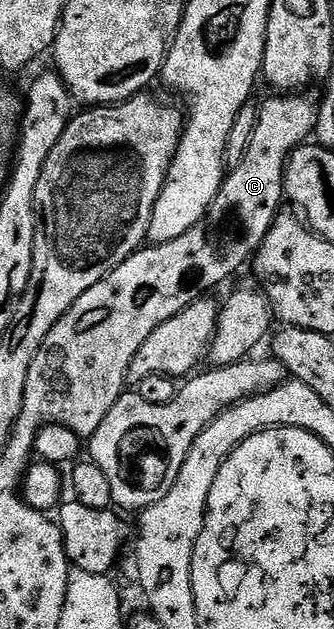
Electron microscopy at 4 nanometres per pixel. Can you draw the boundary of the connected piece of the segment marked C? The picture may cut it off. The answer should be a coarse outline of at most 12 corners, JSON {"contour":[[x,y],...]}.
{"contour":[[316,102],[259,103],[204,218],[145,245],[54,324],[29,432],[96,430],[150,332],[250,259]]}

